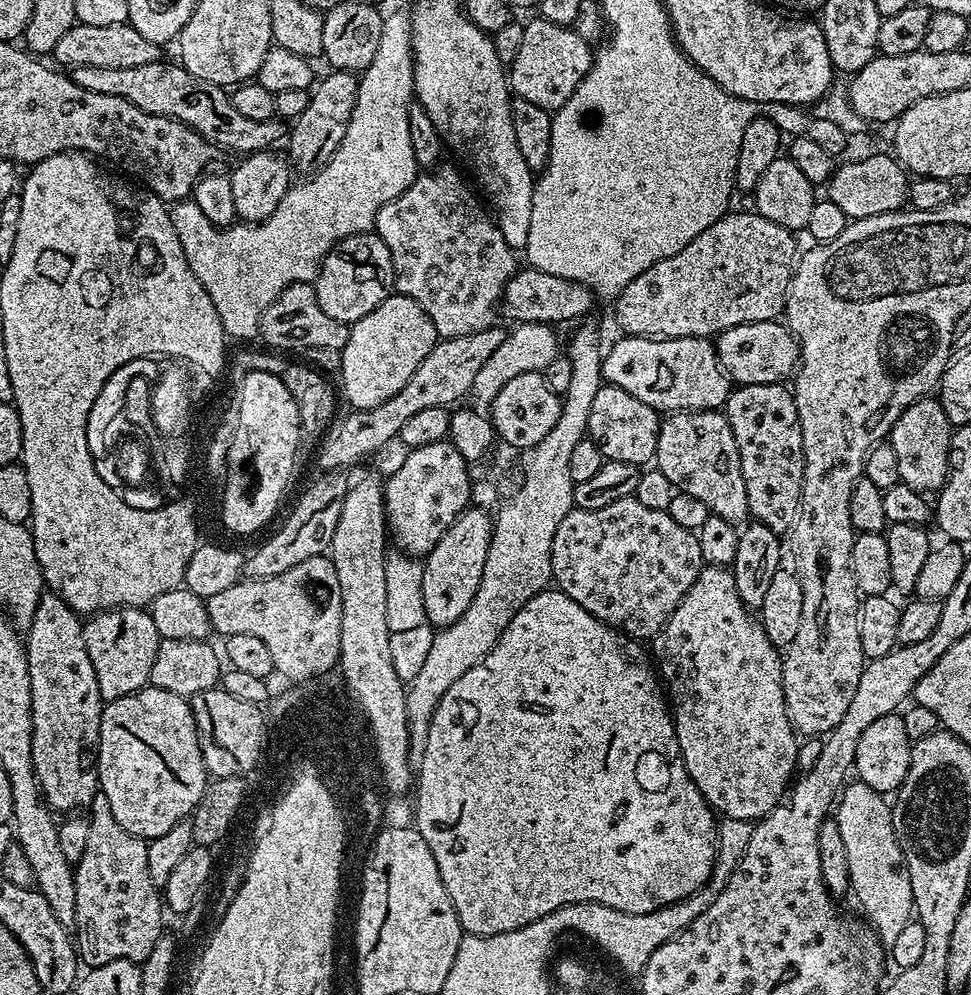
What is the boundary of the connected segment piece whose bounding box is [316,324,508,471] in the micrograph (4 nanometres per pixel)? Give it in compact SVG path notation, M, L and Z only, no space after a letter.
M493 324L486 330L476 331L474 334L445 337L437 341L434 350L423 359L422 365L418 366L418 370L411 375L410 381L406 382L406 386L398 394L376 407L351 411L336 436L321 443L316 458L316 462L322 466L320 468L323 471L347 468L346 466L358 461L360 456L382 447L391 439L394 440L399 435L403 423L411 415L433 406L455 405L458 402L456 400L472 390L476 374L504 342L507 335L507 329L504 330L499 324Z

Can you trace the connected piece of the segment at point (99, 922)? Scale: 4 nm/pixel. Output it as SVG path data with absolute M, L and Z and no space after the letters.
M98 794L94 799L92 799L92 803L90 805L90 842L86 842L86 854L84 854L79 863L74 866L74 871L76 873L77 906L77 922L74 929L74 936L78 941L79 959L83 961L83 963L85 960L85 965L87 965L88 968L97 968L106 962L114 962L115 960L143 962L147 960L150 950L154 950L154 946L158 941L160 941L160 937L165 931L164 916L166 917L166 912L162 907L162 892L161 889L156 887L155 882L153 882L150 878L150 866L146 866L147 849L147 843L141 840L140 837L130 834L126 830L122 830L122 826L118 826L118 822L114 818L114 814L110 814L110 802L106 802L106 798L102 794Z

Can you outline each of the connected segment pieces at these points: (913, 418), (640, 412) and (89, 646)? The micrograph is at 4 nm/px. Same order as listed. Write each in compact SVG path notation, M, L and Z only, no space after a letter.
M925 398L907 408L892 427L890 437L894 454L898 454L900 483L925 494L939 493L948 481L953 431L954 426L946 418L946 410L942 410L939 399Z
M607 382L601 385L596 393L591 393L588 401L587 439L596 443L605 461L617 465L651 465L660 444L661 413L646 406L646 402L638 402L634 394L626 394L626 390L618 386Z
M113 608L93 615L89 620L92 621L84 624L84 641L86 642L86 654L90 654L90 662L98 678L100 697L106 702L117 700L149 687L150 670L156 661L161 642L158 630L152 621L151 611L144 608Z

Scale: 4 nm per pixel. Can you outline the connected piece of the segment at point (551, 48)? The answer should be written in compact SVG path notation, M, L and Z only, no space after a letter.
M526 30L522 36L521 49L510 65L509 87L511 91L528 102L534 102L549 113L556 110L570 98L575 88L583 85L594 67L594 48L576 30L548 30L532 32Z

